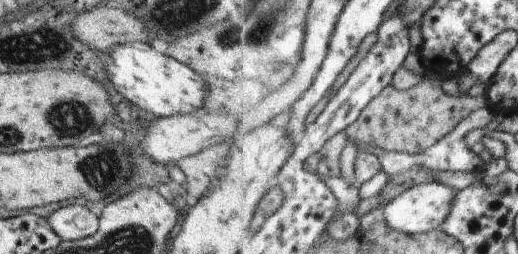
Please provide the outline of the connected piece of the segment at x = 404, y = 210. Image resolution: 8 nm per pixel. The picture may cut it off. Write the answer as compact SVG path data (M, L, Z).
M420 183L404 193L400 193L394 201L390 201L382 209L380 216L396 231L408 235L422 234L436 229L441 229L442 223L450 215L457 191L444 183Z

